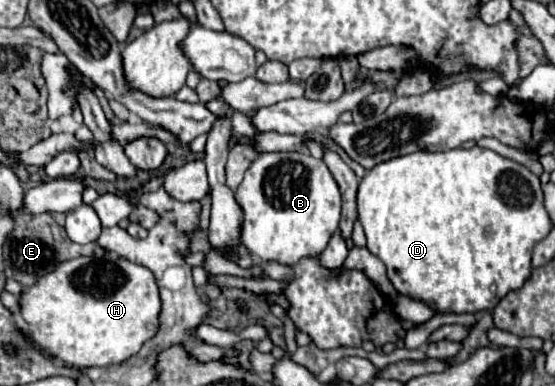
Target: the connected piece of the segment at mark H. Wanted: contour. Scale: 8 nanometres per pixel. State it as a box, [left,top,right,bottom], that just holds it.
[20,257,160,369]

